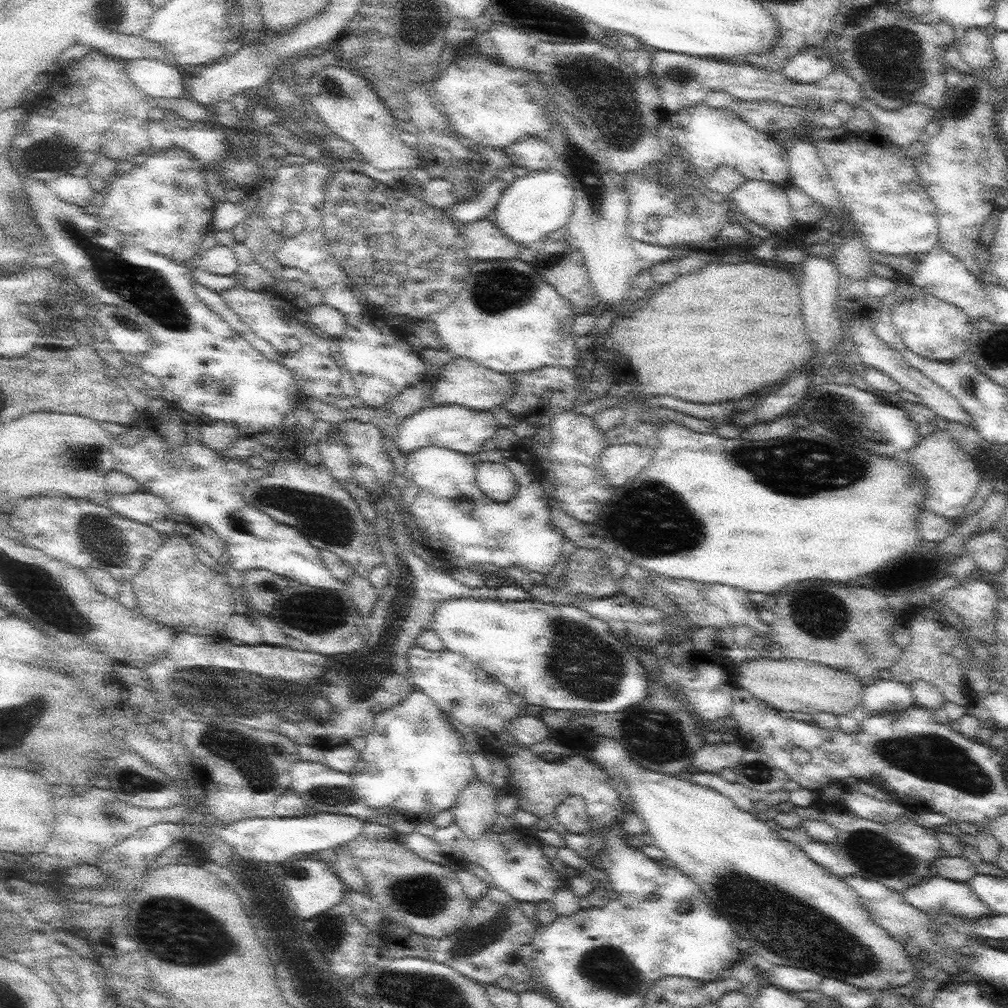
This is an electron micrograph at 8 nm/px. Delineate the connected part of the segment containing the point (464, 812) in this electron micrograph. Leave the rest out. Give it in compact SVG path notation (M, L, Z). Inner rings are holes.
M474 777L458 795L450 811L454 816L453 822L471 839L480 838L499 815L497 785Z

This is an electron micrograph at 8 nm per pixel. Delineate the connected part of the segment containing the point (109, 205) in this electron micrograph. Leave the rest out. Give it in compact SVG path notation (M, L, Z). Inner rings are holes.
M182 147L167 148L150 155L130 172L117 175L112 179L104 197L103 207L96 209L96 215L102 222L124 234L130 234L138 246L160 253L174 262L193 264L198 257L200 244L208 232L212 231L216 203L208 192L205 168L197 156Z

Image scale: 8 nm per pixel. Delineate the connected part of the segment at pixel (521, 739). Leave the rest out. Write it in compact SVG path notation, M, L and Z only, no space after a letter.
M528 713L515 718L507 726L507 734L517 740L521 746L529 747L550 737L558 737L551 734L540 717L528 715Z

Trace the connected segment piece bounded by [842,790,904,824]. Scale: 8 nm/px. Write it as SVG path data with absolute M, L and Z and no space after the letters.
M854 790L845 791L842 799L845 805L850 810L854 810L858 816L884 824L894 822L904 812L904 806L900 806L896 802L888 804L888 802L876 800L872 796L866 796L866 794Z

